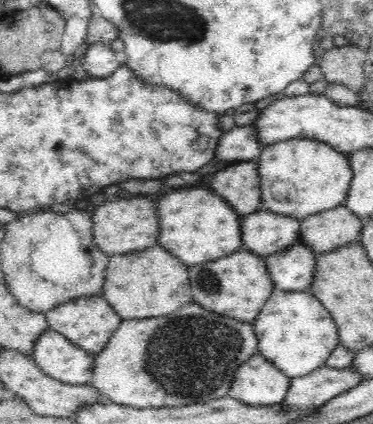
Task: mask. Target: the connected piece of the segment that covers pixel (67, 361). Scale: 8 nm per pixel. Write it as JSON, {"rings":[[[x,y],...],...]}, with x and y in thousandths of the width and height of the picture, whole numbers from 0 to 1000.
{"rings":[[[129,774],[102,795],[83,837],[113,877],[172,906],[228,908],[244,896],[255,837],[209,821],[147,778]]]}

